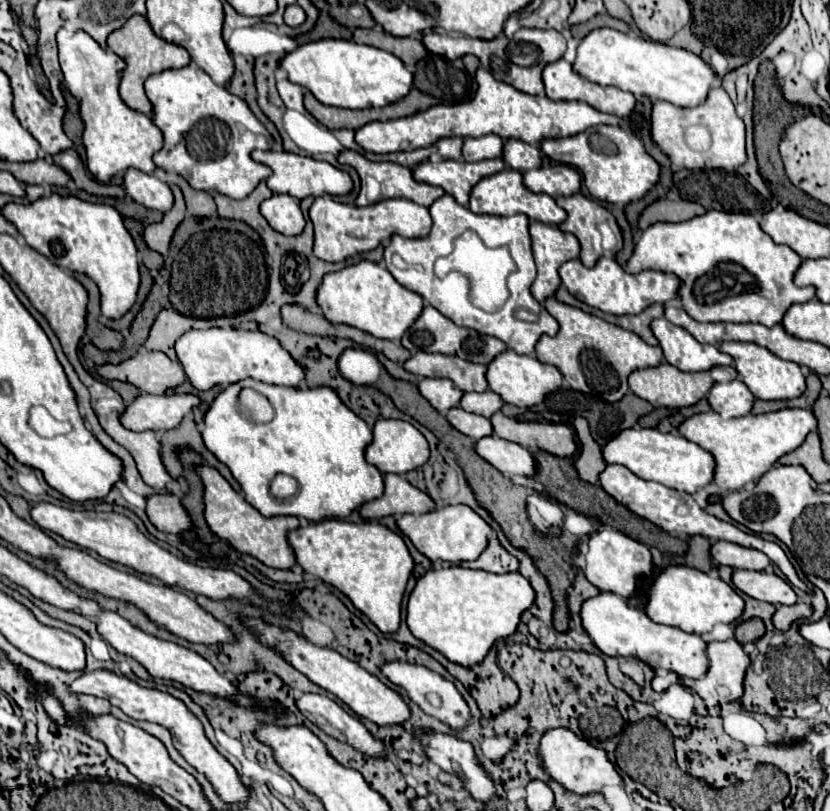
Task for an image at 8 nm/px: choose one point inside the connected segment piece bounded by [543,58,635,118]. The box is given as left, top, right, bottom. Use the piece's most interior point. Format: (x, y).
(561, 82)

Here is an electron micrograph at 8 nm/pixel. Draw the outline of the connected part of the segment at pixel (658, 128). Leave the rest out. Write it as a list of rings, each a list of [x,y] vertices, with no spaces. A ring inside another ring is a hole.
[[[711,88],[707,100],[695,108],[677,108],[671,102],[655,102],[651,112],[651,136],[671,158],[673,168],[713,168],[733,172],[747,162],[745,124],[737,116],[729,94],[723,88]],[[689,126],[703,128],[705,136],[695,136]]]

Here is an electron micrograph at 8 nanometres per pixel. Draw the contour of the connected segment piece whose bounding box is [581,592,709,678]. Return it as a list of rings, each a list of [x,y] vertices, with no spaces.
[[[601,592],[595,598],[589,598],[581,610],[583,628],[595,642],[595,646],[607,656],[625,656],[645,662],[653,670],[675,672],[677,676],[701,678],[709,670],[707,642],[693,632],[683,632],[675,626],[665,626],[653,622],[643,610],[637,610],[627,604],[621,596],[611,592]]]

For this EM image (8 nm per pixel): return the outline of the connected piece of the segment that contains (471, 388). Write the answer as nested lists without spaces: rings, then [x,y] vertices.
[[[417,352],[403,364],[403,368],[421,378],[449,378],[457,388],[463,388],[463,392],[485,392],[489,388],[485,380],[487,366],[471,364],[459,356]]]

